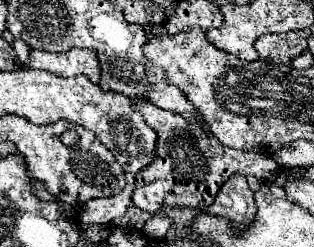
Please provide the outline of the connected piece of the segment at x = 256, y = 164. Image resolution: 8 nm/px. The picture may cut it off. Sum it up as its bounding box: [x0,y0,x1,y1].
[134,100,278,208]

